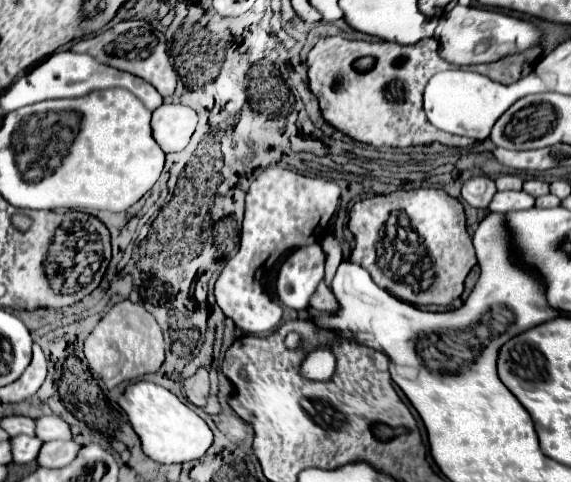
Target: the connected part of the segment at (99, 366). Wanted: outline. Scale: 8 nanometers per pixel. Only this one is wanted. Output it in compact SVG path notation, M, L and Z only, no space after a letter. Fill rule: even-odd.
M121 301L97 323L85 341L85 357L89 369L99 375L109 389L123 381L137 379L145 373L155 373L165 361L165 341L155 317L139 303Z

